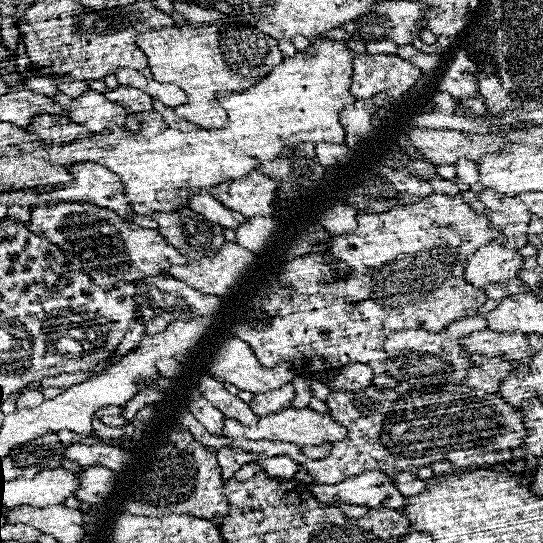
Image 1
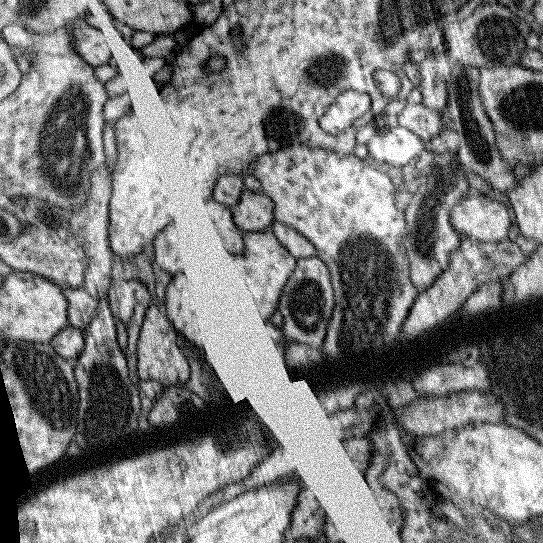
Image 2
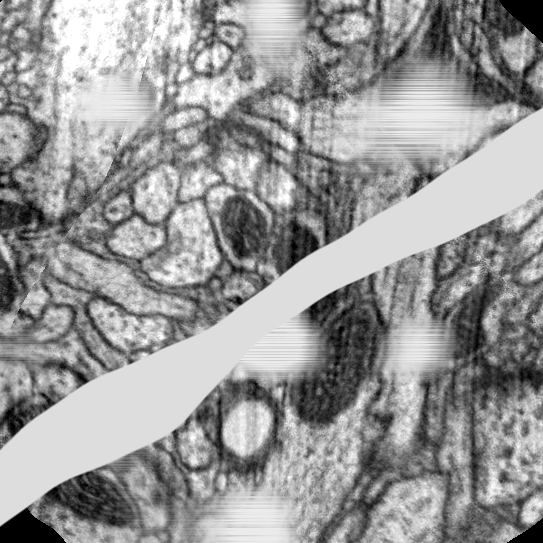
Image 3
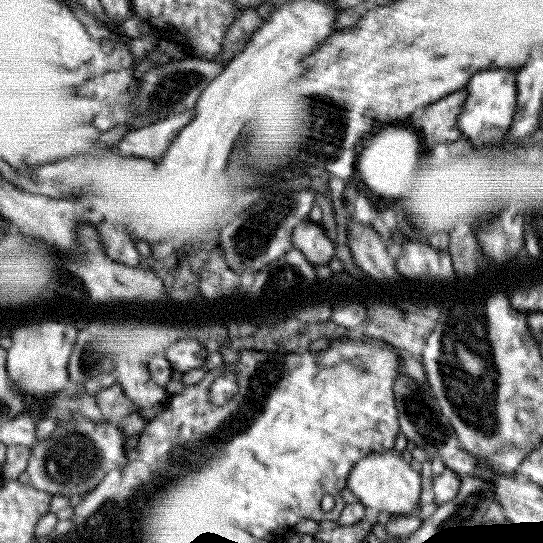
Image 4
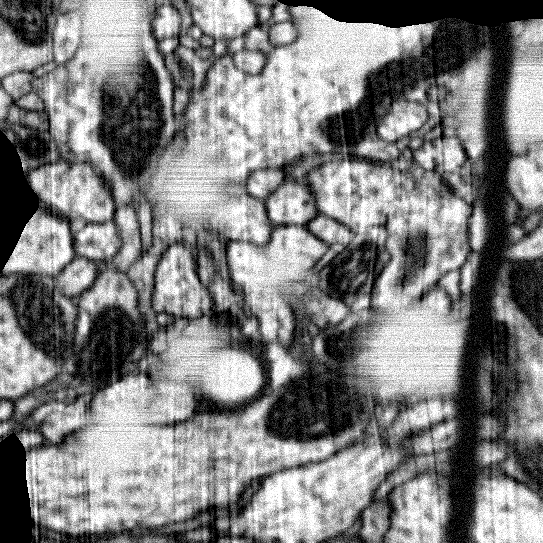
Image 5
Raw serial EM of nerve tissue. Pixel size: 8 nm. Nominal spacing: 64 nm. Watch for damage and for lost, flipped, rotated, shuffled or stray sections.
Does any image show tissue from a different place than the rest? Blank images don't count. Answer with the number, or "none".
1

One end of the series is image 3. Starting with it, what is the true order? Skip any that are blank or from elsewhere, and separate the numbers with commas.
3, 4, 5, 2

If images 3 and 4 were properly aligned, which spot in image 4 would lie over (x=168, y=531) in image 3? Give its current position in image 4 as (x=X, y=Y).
(x=515, y=153)

